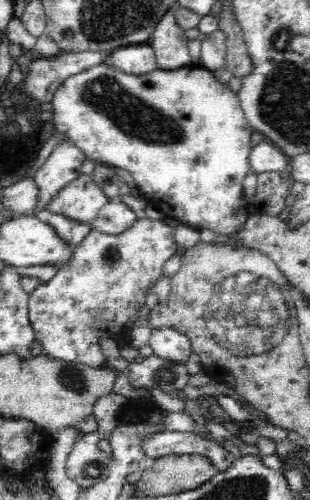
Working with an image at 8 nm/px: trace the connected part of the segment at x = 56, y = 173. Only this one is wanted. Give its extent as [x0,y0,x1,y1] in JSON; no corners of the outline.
[31,140,85,218]

